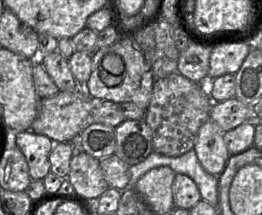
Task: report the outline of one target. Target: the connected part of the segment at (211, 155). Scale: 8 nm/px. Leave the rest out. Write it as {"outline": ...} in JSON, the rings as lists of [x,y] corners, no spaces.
{"outline":[[[211,119],[199,129],[194,150],[208,173],[216,176],[216,180],[224,172],[230,152],[224,142],[224,131]]]}

